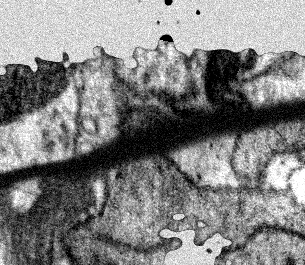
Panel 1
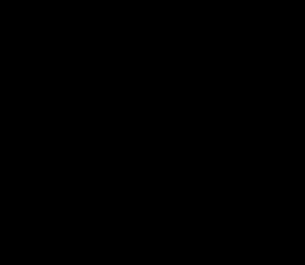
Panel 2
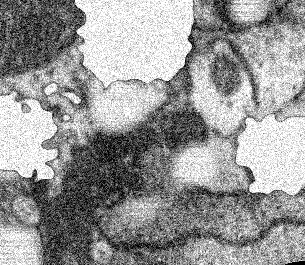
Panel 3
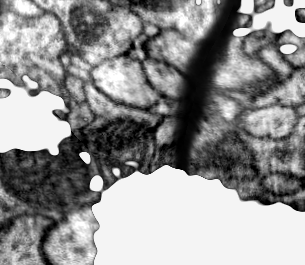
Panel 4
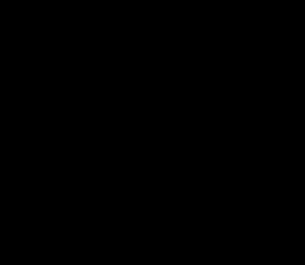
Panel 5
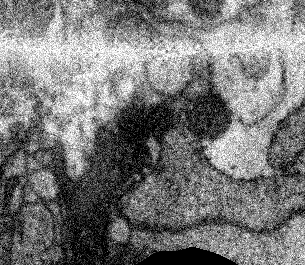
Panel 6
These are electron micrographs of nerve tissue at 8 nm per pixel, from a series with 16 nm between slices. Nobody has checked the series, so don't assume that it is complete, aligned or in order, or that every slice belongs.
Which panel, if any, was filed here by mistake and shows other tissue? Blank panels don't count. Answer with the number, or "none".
4

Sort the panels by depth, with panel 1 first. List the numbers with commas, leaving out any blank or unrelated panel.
1, 6, 3

